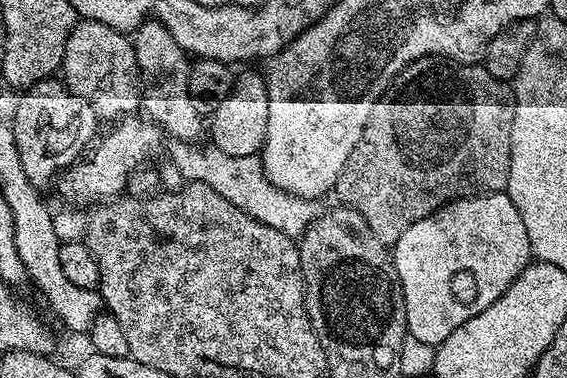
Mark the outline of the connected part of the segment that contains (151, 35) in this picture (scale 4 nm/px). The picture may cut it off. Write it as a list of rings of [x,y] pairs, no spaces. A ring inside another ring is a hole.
[[[147,19],[139,26],[132,36],[133,50],[135,51],[136,67],[140,73],[141,81],[141,106],[144,114],[160,127],[166,134],[170,133],[173,141],[184,141],[186,143],[197,143],[206,132],[207,125],[195,107],[190,97],[189,70],[191,61],[185,49],[179,47],[174,37],[156,19]]]

